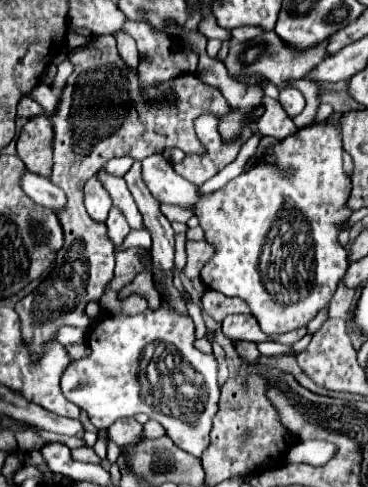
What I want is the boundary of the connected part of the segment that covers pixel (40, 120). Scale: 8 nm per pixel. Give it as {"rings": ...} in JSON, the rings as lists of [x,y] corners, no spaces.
{"rings":[[[37,114],[29,118],[29,122],[23,126],[17,138],[17,154],[29,172],[41,176],[51,174],[53,156],[51,156],[49,134],[53,134],[53,124],[49,120],[49,114]]]}

